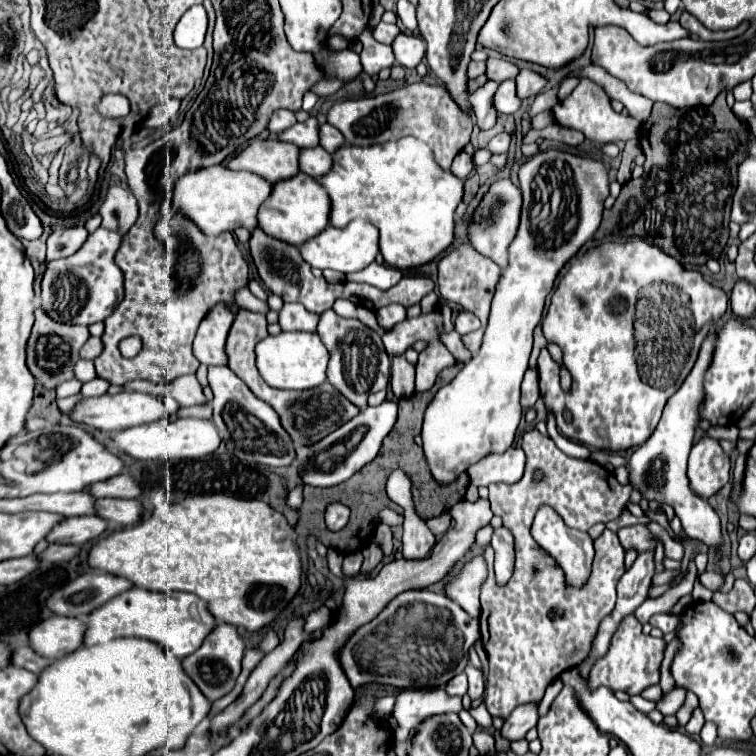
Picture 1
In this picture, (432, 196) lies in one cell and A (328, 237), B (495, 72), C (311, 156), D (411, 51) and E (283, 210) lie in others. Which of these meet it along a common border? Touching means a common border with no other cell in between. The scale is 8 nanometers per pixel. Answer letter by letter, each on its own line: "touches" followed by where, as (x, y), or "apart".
A: touches (364, 219)
B: apart
C: touches (330, 167)
D: apart
E: touches (328, 198)

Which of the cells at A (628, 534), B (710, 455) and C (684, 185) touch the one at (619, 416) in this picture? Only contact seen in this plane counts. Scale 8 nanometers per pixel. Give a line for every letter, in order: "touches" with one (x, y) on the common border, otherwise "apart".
A: apart
B: apart
C: touches (659, 248)

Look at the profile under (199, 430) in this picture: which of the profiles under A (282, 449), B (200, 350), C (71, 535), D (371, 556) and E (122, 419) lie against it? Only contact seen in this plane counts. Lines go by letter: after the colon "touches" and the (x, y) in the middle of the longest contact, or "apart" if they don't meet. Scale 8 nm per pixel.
A: touches (217, 429)
B: apart
C: apart
D: apart
E: touches (143, 423)

